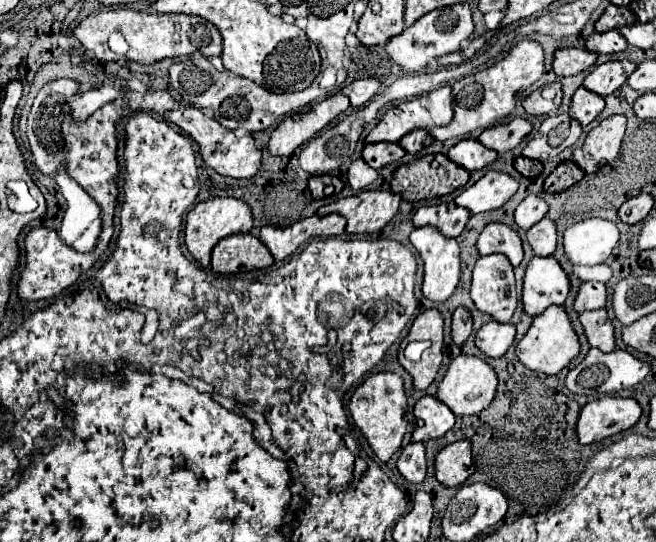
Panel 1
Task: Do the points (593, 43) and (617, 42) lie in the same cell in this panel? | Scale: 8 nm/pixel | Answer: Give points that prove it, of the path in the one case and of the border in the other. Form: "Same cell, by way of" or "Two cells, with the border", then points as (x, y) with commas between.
Same cell, by way of (611, 38)

